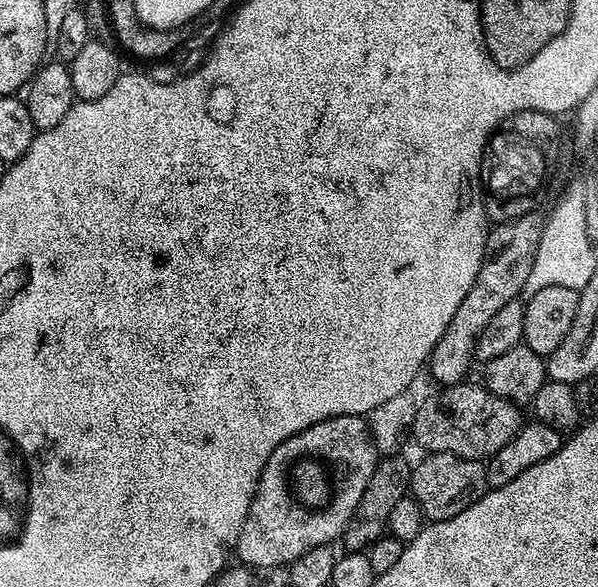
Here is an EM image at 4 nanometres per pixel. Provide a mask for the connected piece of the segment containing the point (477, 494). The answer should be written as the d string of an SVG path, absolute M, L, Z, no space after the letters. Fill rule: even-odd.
M432 452L423 457L419 464L413 465L409 491L427 521L452 518L460 514L460 510L468 510L468 506L472 506L488 491L483 461L460 458L451 452Z

